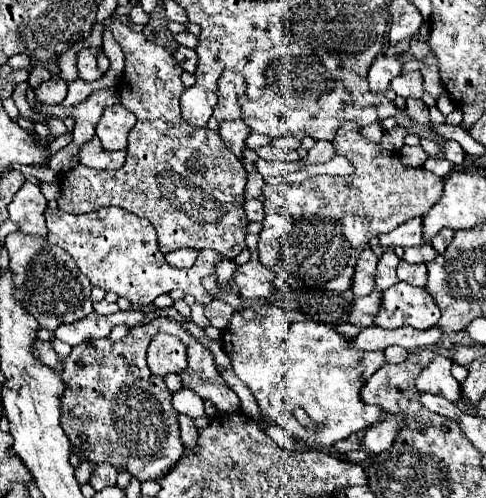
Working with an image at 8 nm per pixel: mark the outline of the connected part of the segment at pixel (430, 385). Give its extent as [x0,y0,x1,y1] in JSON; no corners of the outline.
[416,355,460,403]

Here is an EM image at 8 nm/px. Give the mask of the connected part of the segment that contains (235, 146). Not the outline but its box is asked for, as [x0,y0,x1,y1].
[218,119,250,157]

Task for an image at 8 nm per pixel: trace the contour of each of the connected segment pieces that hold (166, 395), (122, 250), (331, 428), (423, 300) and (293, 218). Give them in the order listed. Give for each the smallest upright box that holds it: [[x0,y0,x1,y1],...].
[[34,319,240,481],[46,207,224,309],[220,305,384,449],[374,283,440,329],[258,123,444,293]]

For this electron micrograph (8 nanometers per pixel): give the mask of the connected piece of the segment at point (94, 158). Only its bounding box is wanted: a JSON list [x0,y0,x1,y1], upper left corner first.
[80,135,126,169]

